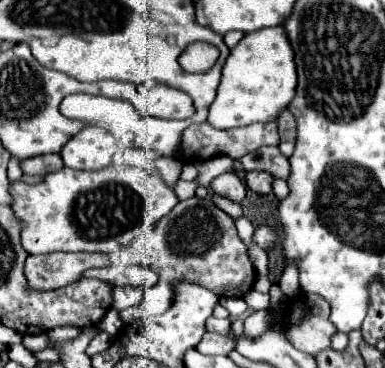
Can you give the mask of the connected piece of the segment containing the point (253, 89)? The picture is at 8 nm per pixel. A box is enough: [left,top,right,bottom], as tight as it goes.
[207,26,297,128]

